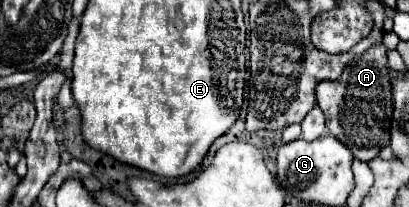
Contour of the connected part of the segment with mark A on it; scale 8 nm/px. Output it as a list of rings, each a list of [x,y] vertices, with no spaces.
[[[376,44],[364,54],[352,58],[338,80],[324,80],[316,86],[316,102],[326,116],[326,128],[344,146],[352,150],[358,160],[372,160],[390,142],[392,122],[392,82],[386,58],[386,46]]]

